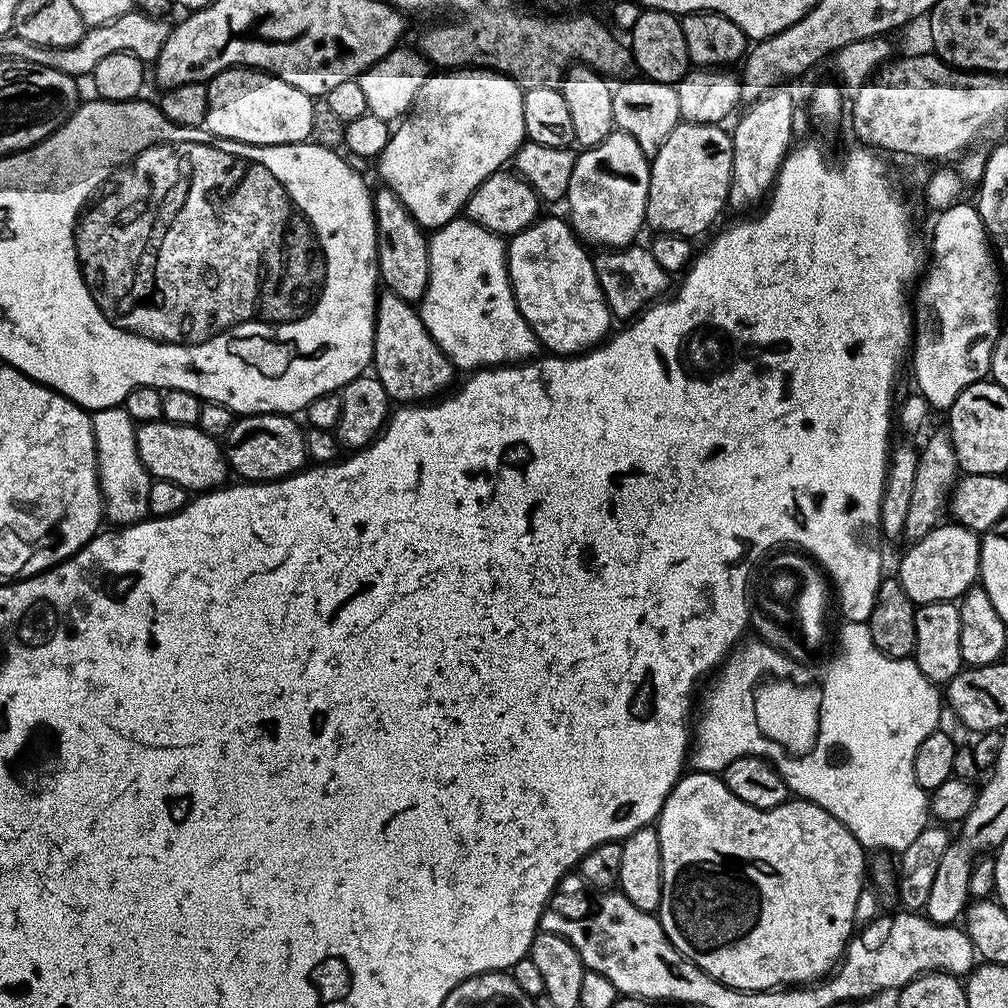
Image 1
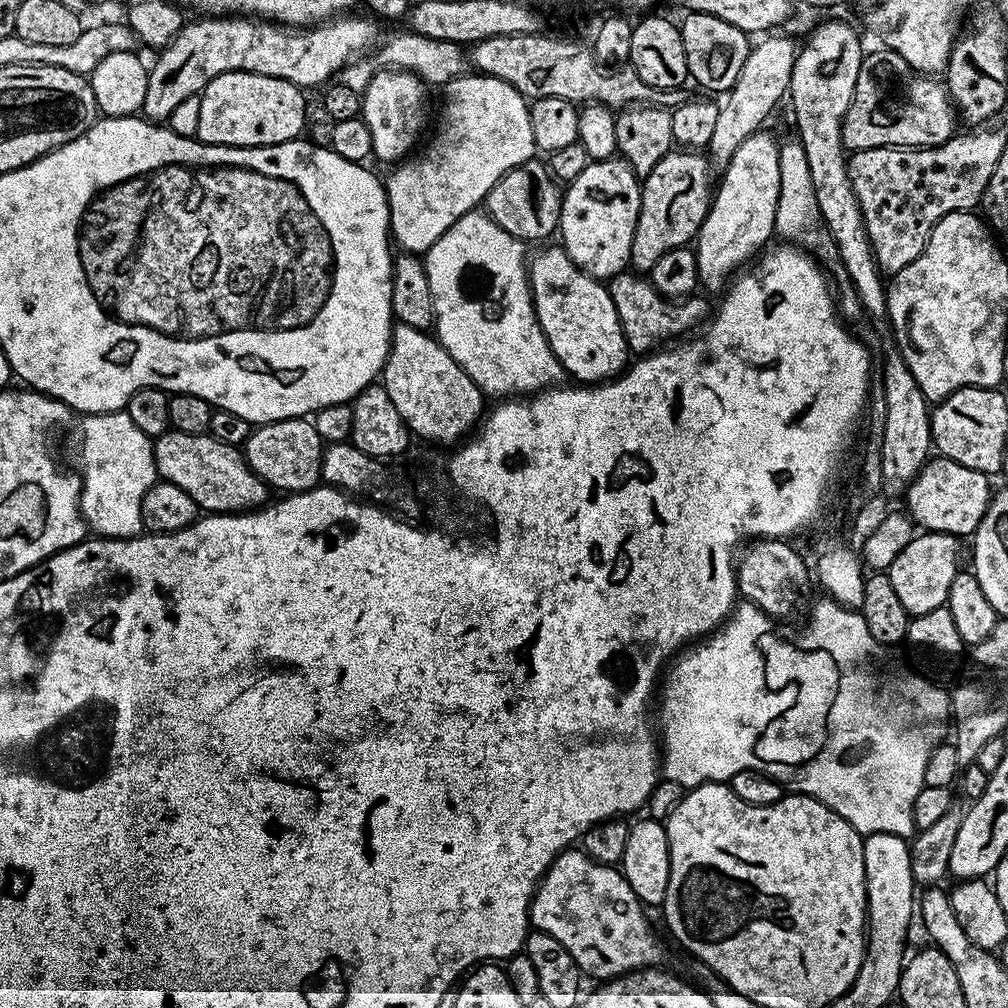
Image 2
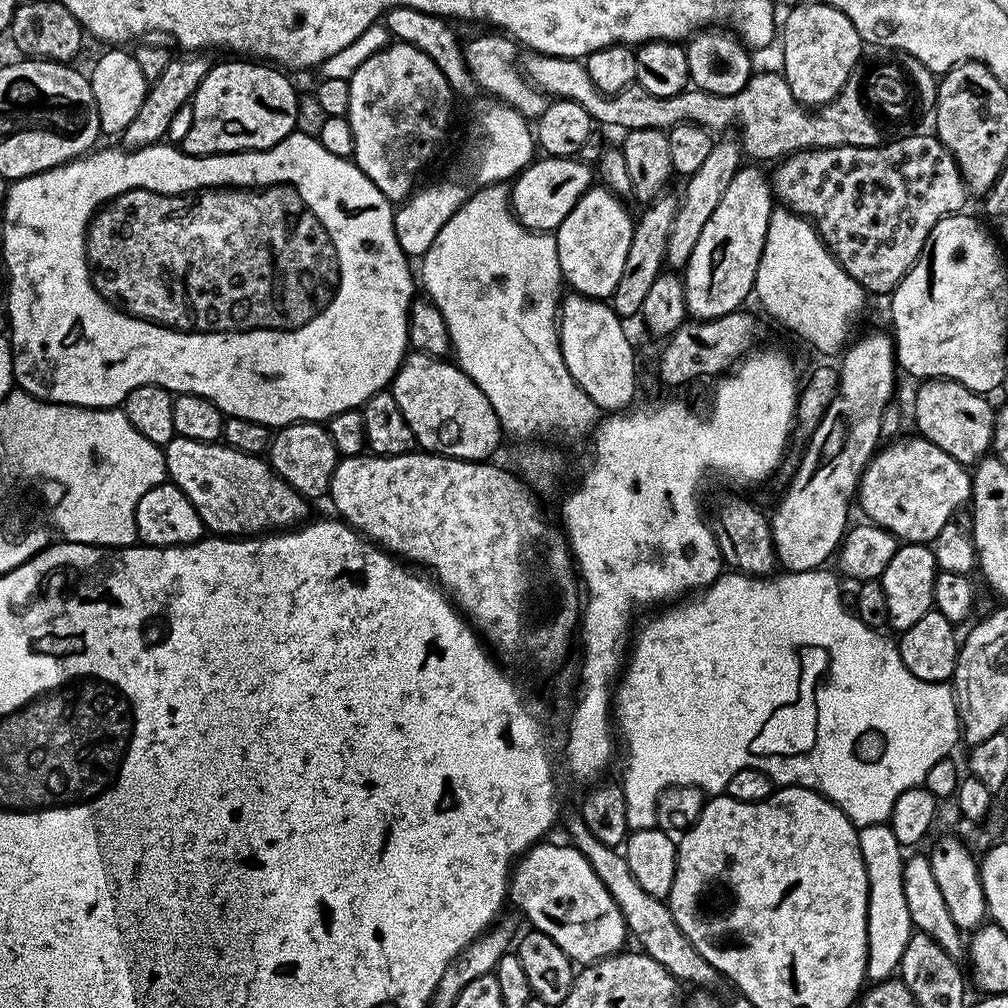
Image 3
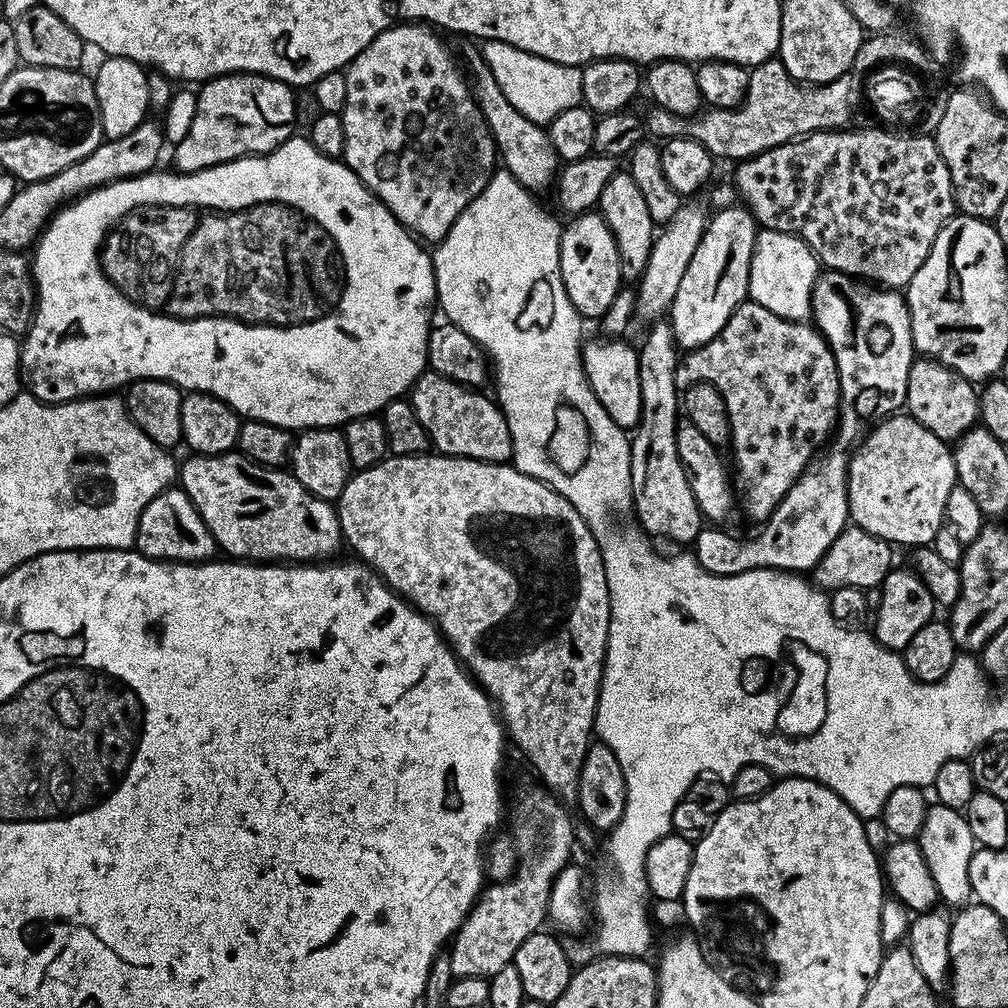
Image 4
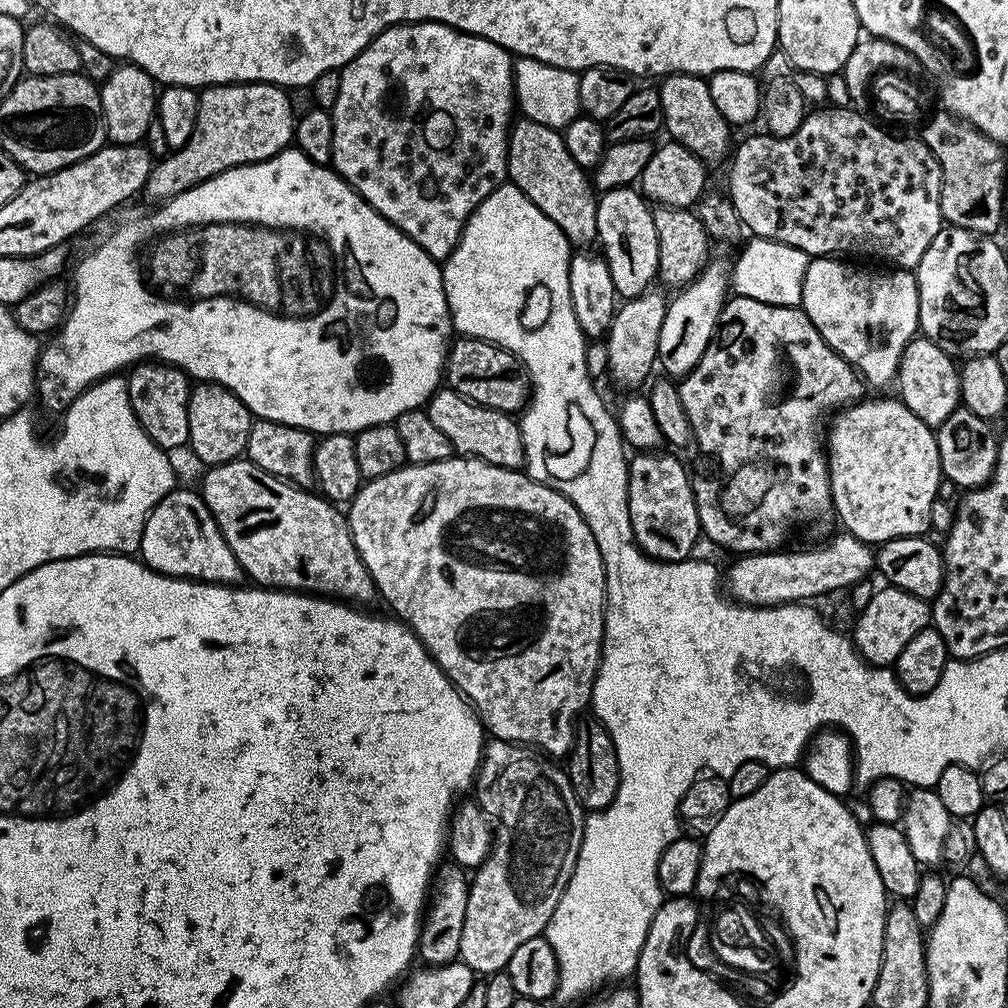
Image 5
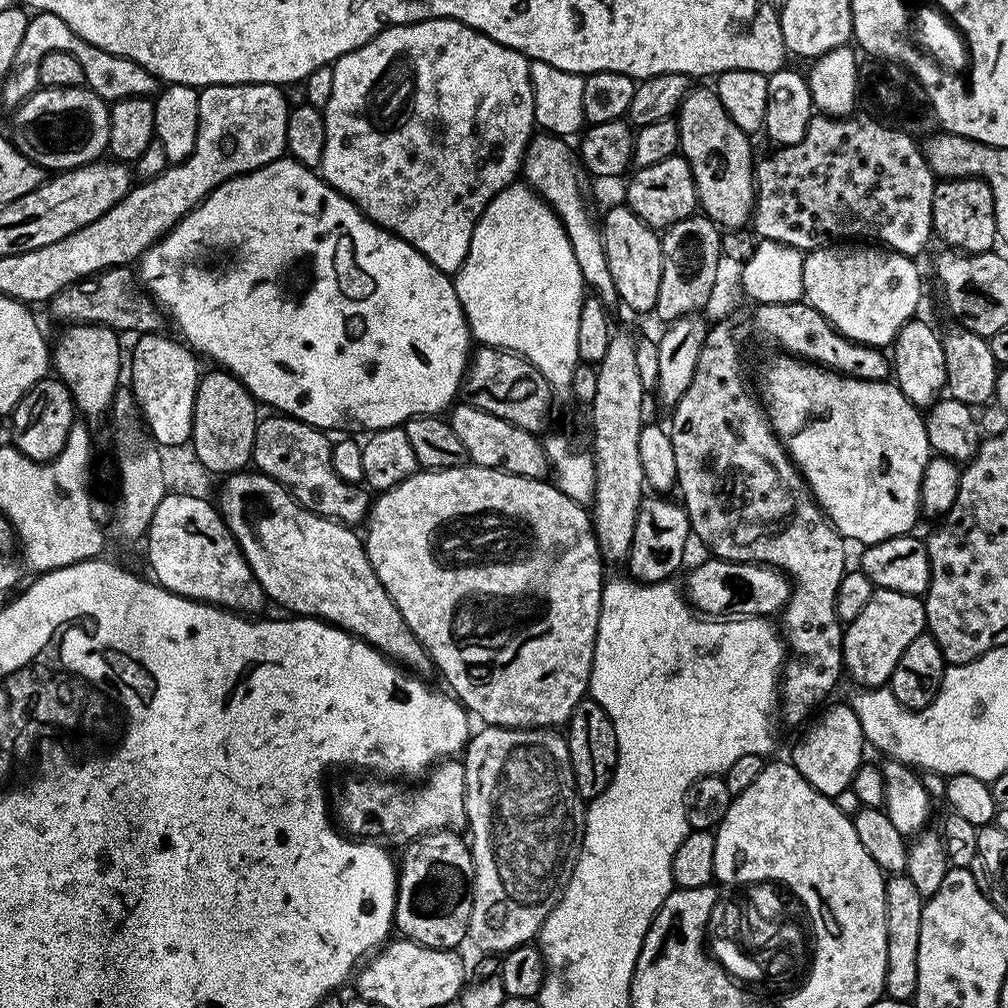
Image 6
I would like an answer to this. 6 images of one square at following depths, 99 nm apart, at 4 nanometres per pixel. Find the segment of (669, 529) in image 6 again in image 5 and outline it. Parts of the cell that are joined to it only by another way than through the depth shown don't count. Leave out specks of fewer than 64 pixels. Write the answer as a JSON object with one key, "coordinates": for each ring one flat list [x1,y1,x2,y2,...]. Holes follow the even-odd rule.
{"coordinates":[[644,450,636,457,631,457,628,466,628,513,630,514,630,526,634,530,634,538,638,546,655,560,678,562,687,560,693,555,696,548,696,539,701,539,700,519,698,518,698,506,692,493,692,481,689,469,679,464,677,457,672,454,663,456,660,450]]}

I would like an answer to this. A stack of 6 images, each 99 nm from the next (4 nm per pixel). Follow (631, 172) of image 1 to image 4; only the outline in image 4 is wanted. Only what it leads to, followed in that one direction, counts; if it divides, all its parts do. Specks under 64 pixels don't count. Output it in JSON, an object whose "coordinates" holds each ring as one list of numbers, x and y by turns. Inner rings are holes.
{"coordinates":[[589,210,571,220,560,235,559,268,563,285,576,312,583,319,598,320,610,308,623,283,617,242,598,212]]}

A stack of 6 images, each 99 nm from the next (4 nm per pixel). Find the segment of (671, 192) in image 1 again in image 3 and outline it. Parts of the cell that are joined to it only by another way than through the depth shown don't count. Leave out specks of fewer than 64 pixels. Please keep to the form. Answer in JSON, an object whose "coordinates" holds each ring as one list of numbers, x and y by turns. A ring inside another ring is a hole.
{"coordinates":[[664,192,641,211,643,213,640,218,637,217,622,275,615,292,610,297,611,306,620,319,630,320,630,318,636,318,639,315,642,302,646,300,647,291,653,286,654,279,663,271,670,228,673,225,678,204,679,201,675,195,672,196,670,192]]}

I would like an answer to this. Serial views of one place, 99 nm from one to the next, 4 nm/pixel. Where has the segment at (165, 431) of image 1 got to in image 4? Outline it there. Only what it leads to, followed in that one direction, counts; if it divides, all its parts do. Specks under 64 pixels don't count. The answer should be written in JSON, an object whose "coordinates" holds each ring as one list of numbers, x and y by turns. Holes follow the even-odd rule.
{"coordinates":[[236,450,223,452,220,456,192,454,189,455,189,457,189,460,186,461,185,464,181,463,179,465,178,484,179,487,184,489,185,494,190,498,190,502,194,502,194,506,198,510,202,522,206,522,210,534,214,534,214,538,216,539,216,543,221,553,245,562,324,562,329,558,335,557,332,555,339,550,340,544,342,548,339,511,337,511,329,501,318,498,314,494,310,494,310,490,306,490,306,486,302,486,302,482,298,482,298,478,294,478,291,471,281,470,279,467,269,466,267,464,257,464,255,460,251,460,250,457]]}

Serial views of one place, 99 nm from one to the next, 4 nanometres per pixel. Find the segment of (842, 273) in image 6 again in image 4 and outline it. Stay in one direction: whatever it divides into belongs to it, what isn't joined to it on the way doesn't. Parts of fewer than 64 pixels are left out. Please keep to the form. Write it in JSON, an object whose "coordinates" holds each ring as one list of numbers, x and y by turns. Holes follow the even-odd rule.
{"coordinates":[[828,270,817,277,813,286,810,320,827,340,836,359,836,370,840,379,840,411,827,445,828,453,825,456,813,455,803,474,790,486,768,519,763,521,761,528,764,529,757,534,756,540,738,539,739,548,744,548,742,559,748,563,748,570,774,568,782,572,804,574,816,567,822,554,830,550,838,534,842,534,850,524,848,462,854,449,873,425,899,413,908,399,908,375,912,369,914,349,908,302,899,291,873,286,841,272]]}

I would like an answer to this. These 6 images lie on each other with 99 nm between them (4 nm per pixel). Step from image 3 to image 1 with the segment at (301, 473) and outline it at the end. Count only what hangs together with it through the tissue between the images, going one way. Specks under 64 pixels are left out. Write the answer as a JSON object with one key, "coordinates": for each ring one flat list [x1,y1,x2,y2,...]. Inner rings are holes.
{"coordinates":[[253,412,233,419,232,429,222,437,228,467,241,481,263,482,293,476,309,463,305,429,291,415,283,412]]}

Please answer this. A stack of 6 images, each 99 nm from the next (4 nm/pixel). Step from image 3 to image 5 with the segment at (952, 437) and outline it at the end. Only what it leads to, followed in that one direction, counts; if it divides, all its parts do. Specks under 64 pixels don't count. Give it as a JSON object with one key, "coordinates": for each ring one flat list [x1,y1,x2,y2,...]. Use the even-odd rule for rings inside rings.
{"coordinates":[[917,334,912,341,902,350,900,369,896,372,895,383,900,384,899,399,904,405,916,415,916,417,935,430,940,427,950,414,954,414,960,403,960,370,957,361,946,354,934,342,930,342,923,336]]}

